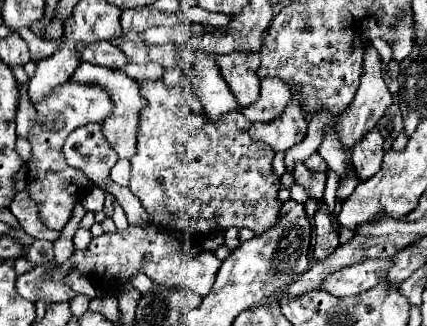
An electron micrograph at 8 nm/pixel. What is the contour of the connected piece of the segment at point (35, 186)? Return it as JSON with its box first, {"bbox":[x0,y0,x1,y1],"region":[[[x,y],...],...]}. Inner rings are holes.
{"bbox":[27,82,113,230],"region":[[[65,82],[65,86],[57,86],[49,98],[43,98],[37,102],[37,120],[33,130],[29,132],[29,144],[31,144],[31,160],[29,160],[29,184],[27,194],[37,204],[41,222],[51,230],[63,230],[63,226],[73,216],[75,202],[89,192],[91,180],[85,172],[67,166],[65,156],[61,152],[65,138],[79,126],[85,126],[89,122],[103,122],[113,104],[109,100],[109,94],[97,86],[83,86],[75,82]]]}

